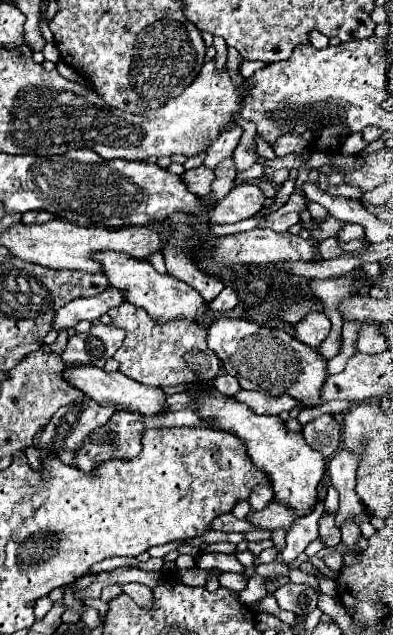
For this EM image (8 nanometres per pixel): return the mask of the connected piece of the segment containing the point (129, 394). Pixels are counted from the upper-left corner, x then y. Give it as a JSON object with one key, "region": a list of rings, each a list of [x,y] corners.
{"region":[[[67,367],[65,379],[69,379],[69,383],[73,383],[73,387],[85,391],[85,395],[95,399],[97,403],[113,405],[117,411],[133,411],[133,413],[151,417],[151,415],[163,415],[169,409],[167,393],[161,387],[137,383],[131,377],[123,375],[121,371],[107,373],[107,371],[97,369],[97,367]]]}

